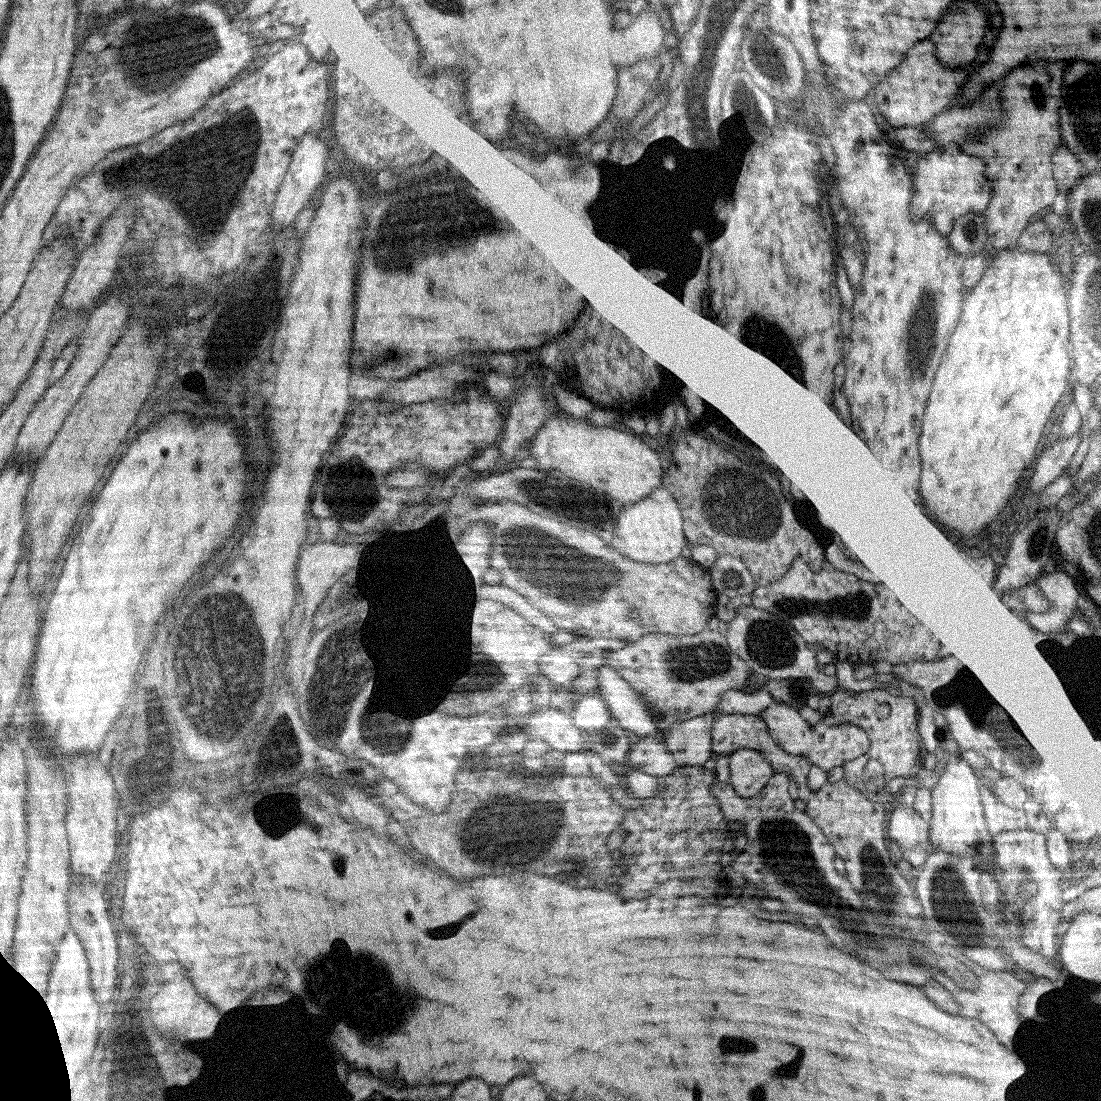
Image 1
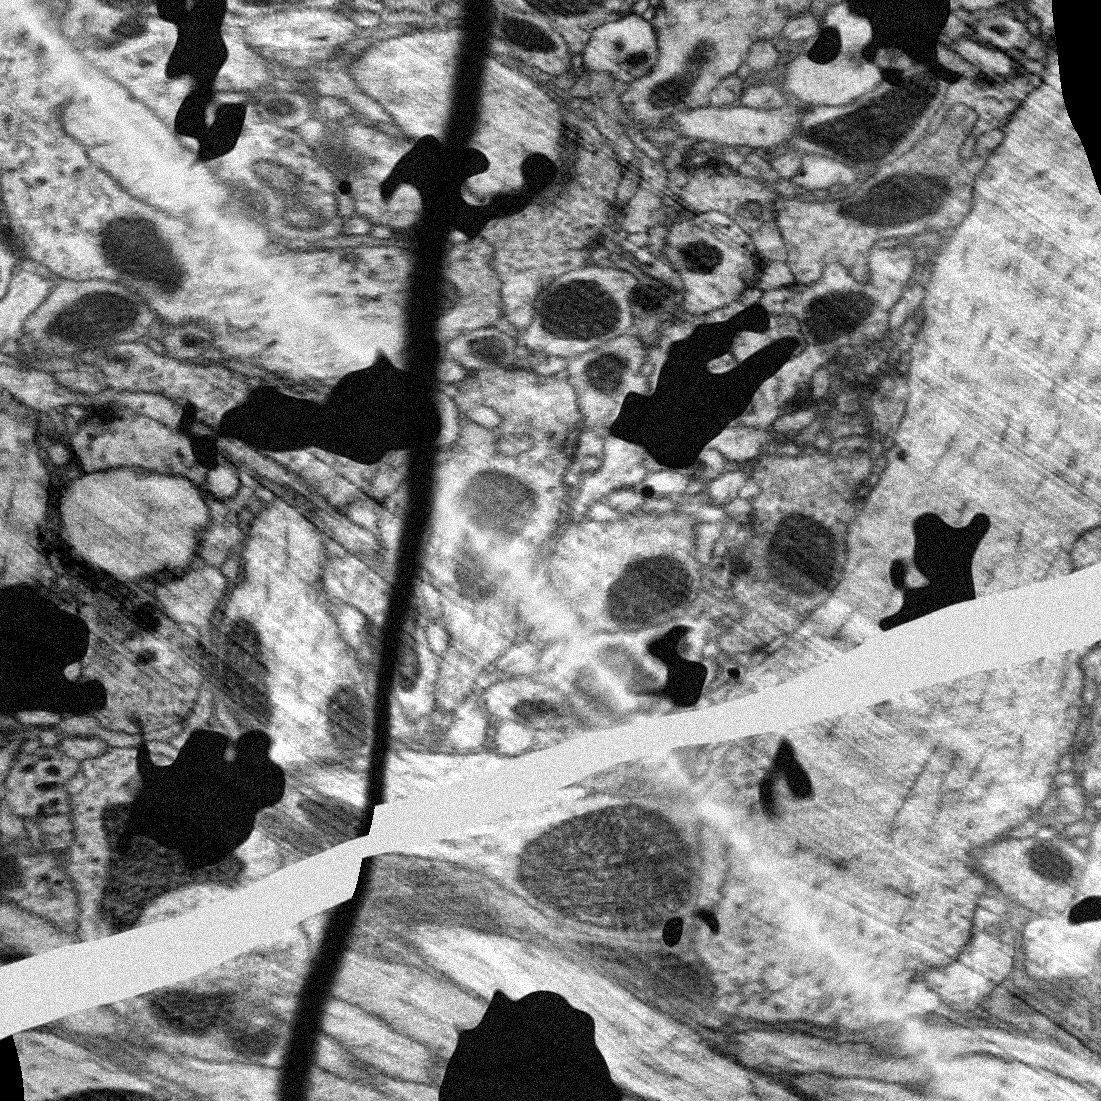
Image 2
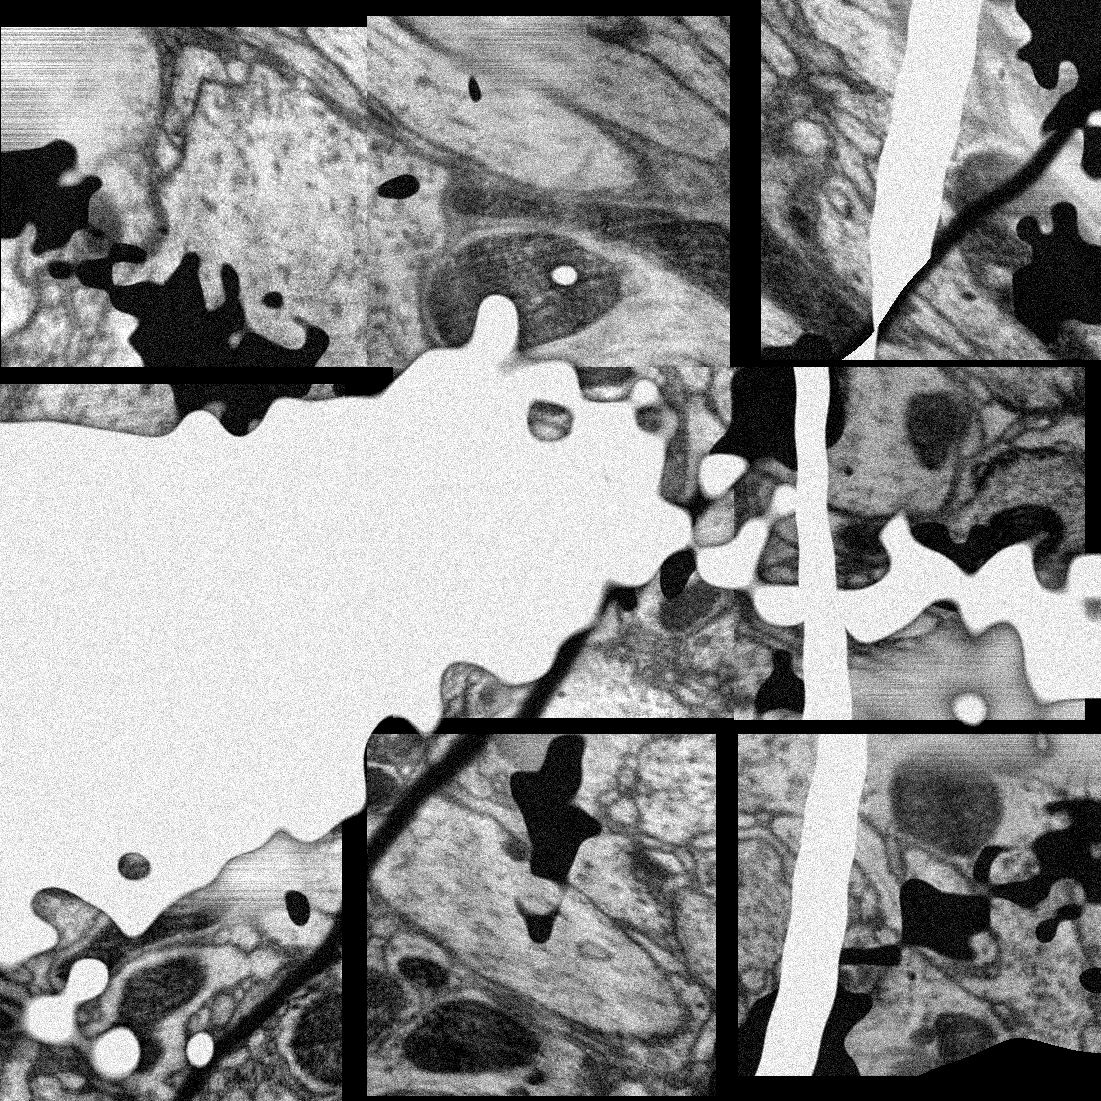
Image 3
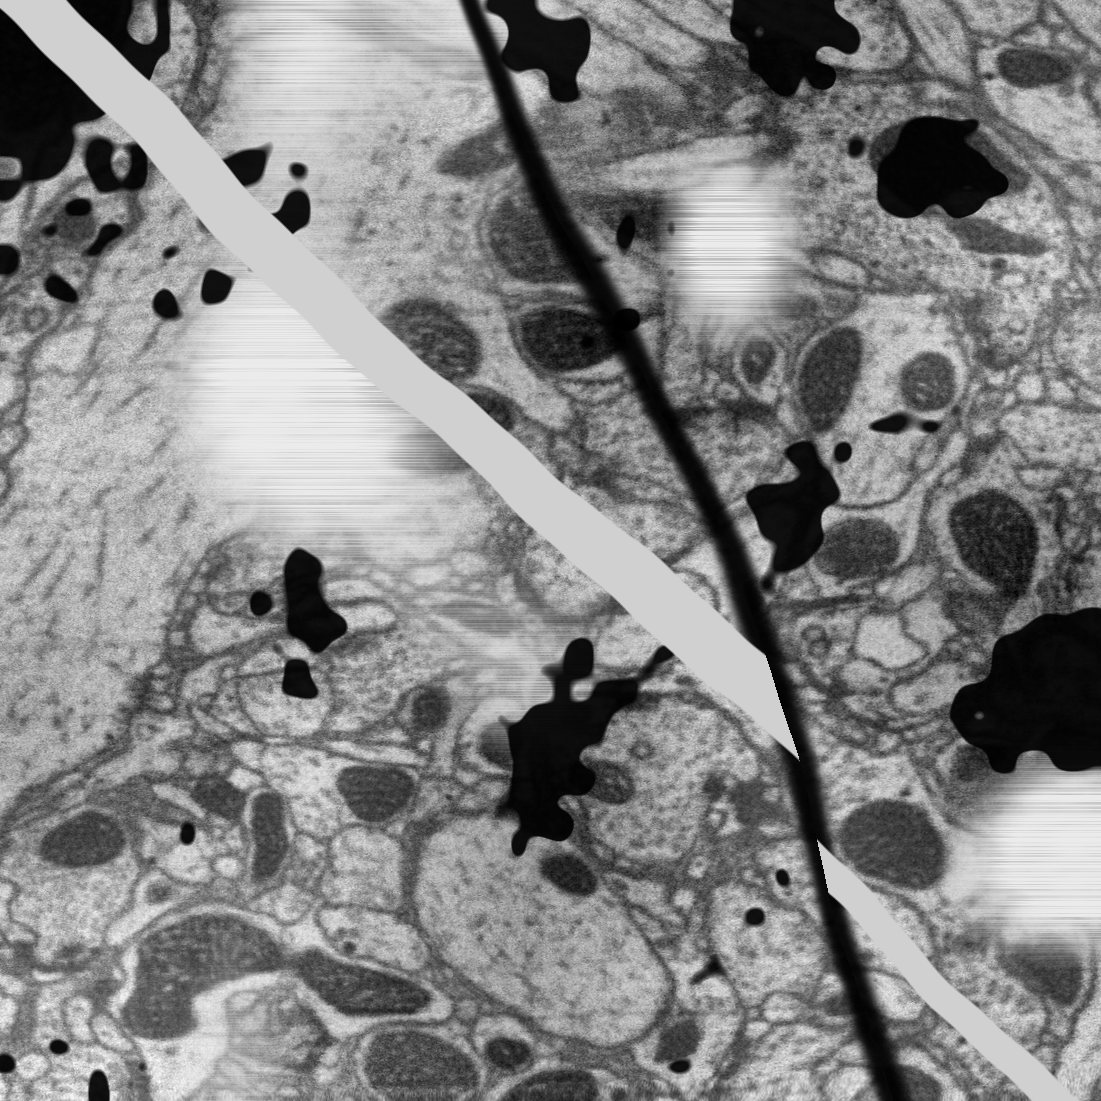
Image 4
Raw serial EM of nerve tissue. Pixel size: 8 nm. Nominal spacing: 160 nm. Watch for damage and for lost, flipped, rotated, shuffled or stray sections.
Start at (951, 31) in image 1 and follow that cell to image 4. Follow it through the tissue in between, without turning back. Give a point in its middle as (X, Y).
(893, 999)

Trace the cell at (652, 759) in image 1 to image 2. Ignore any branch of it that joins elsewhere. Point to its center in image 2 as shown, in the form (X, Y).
(840, 310)

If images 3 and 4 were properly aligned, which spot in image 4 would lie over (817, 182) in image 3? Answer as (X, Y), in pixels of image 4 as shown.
(793, 174)

